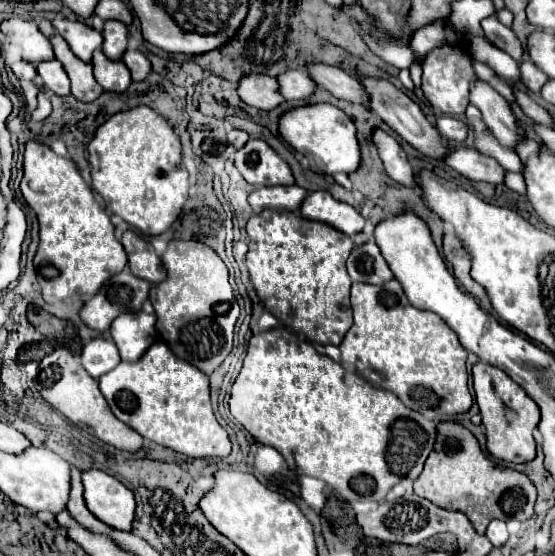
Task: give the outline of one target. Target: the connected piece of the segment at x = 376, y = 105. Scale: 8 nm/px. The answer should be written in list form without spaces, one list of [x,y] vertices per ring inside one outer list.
[[[359,76],[359,82],[361,82],[365,94],[369,94],[371,112],[375,116],[379,116],[389,128],[393,128],[405,142],[409,142],[415,150],[419,150],[421,154],[425,154],[429,158],[435,158],[435,160],[443,160],[445,154],[449,154],[447,140],[437,132],[435,126],[431,126],[427,122],[419,104],[415,104],[403,90],[393,86],[389,80],[377,80],[373,76]]]

